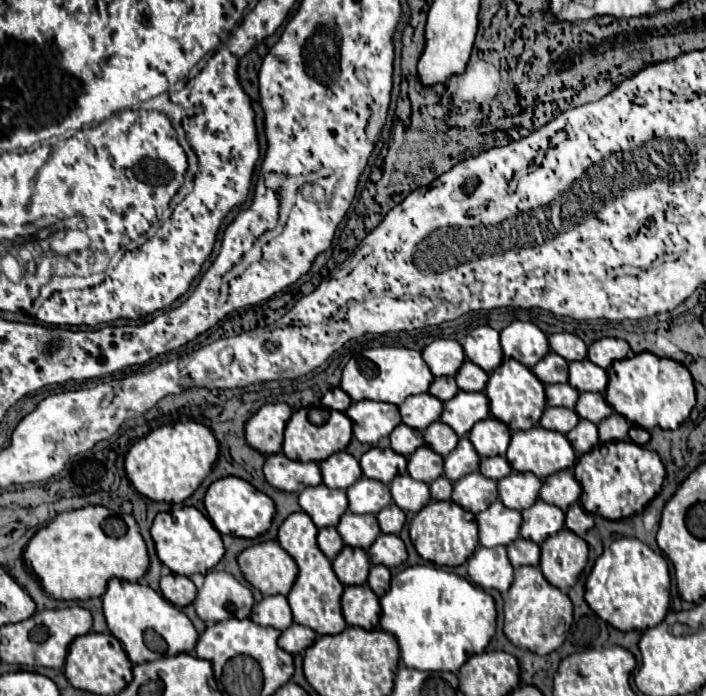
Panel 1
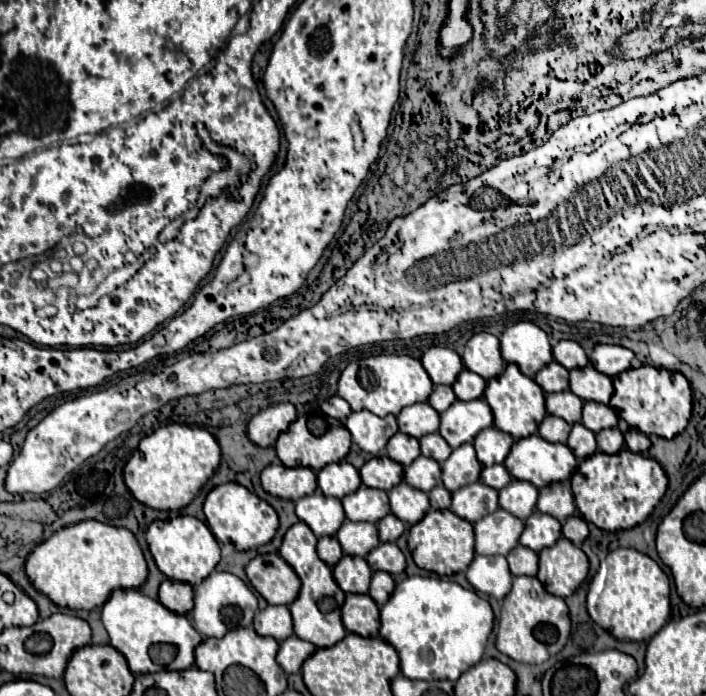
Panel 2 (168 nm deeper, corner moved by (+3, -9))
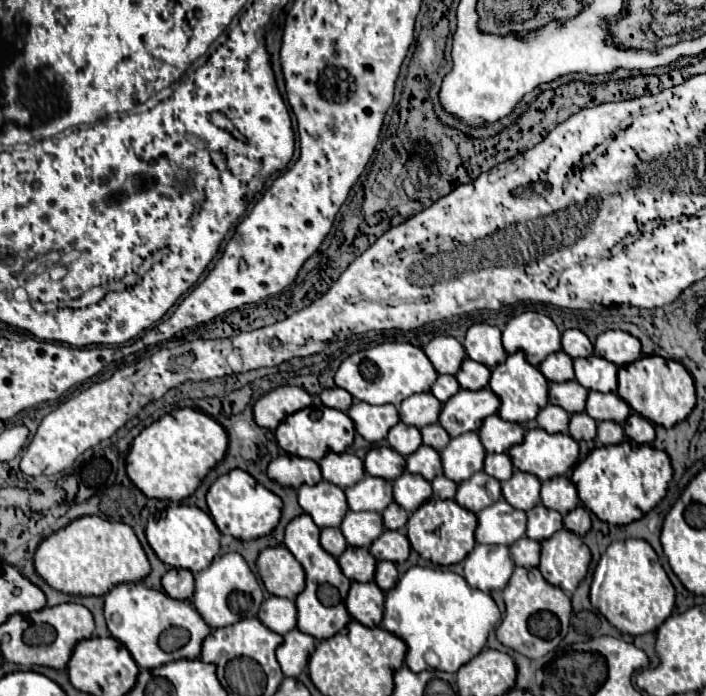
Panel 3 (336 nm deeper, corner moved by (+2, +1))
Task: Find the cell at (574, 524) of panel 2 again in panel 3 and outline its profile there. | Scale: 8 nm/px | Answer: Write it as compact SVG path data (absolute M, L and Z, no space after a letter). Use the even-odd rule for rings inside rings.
M577 506L563 518L563 524L567 530L583 536L591 528L591 516L583 506Z

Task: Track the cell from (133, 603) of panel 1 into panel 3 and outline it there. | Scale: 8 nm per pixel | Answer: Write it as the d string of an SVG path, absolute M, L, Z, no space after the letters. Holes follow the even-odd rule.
M141 582L119 584L105 596L105 620L107 620L107 628L109 628L111 636L117 638L121 644L125 644L125 648L131 652L131 656L135 658L135 662L141 668L149 668L149 670L157 668L157 666L163 666L171 660L179 660L179 658L199 658L201 642L205 640L205 636L211 630L193 606L189 606L185 602L179 602L179 600L173 600L159 590L151 590ZM165 628L167 630L177 630L177 632L181 630L191 640L187 638L187 642L183 646L173 648L171 650L173 654L165 654L167 650L159 642L161 634L167 632Z

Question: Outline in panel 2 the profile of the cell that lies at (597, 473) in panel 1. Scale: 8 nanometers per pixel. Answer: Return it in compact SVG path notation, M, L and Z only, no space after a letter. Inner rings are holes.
M626 448L618 454L596 452L596 456L588 456L572 476L572 494L580 514L606 532L630 530L644 522L664 496L666 486L666 472L654 458L628 452Z

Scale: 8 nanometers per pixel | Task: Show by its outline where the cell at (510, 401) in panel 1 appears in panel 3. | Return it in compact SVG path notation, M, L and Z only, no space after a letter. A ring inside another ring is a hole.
M509 354L507 360L503 364L499 364L491 372L489 388L501 400L499 416L503 420L509 420L509 422L517 422L517 424L531 422L539 414L539 410L547 406L547 388L549 388L549 382L545 380L545 376L535 366L529 366L529 362L525 362L525 354Z

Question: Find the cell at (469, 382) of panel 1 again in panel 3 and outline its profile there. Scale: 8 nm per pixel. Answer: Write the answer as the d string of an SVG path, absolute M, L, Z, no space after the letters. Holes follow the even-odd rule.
M467 358L467 360L461 364L461 368L459 368L459 372L455 374L455 378L457 378L457 382L459 382L465 390L481 390L481 388L487 388L487 384L489 384L489 374L491 374L491 370L489 370L487 366L479 364L479 362L471 360L471 358Z

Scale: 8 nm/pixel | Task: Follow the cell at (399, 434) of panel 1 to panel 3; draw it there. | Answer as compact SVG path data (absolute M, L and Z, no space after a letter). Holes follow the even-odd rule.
M399 422L389 430L387 440L393 450L397 450L403 456L409 456L421 446L421 432L415 426L407 426Z

